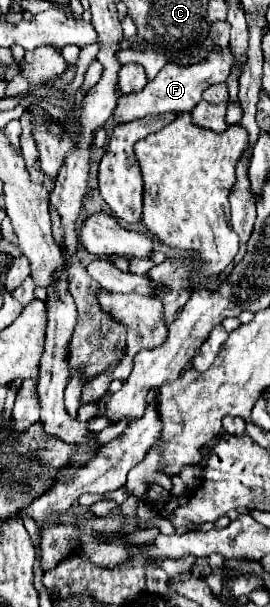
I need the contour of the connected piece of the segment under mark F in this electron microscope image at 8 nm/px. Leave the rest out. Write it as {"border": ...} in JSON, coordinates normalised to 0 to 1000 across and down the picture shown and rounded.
{"border":[[[811,79],[804,86],[774,86],[774,92],[730,105],[707,109],[656,109],[656,105],[619,105],[574,132],[559,132],[522,152],[507,155],[470,155],[441,161],[433,178],[426,178],[426,198],[433,201],[485,201],[507,194],[530,194],[544,188],[611,188],[611,185],[707,185],[722,171],[744,165],[744,155],[767,142],[833,135],[856,109],[870,105],[870,96],[856,92],[848,79]]]}

